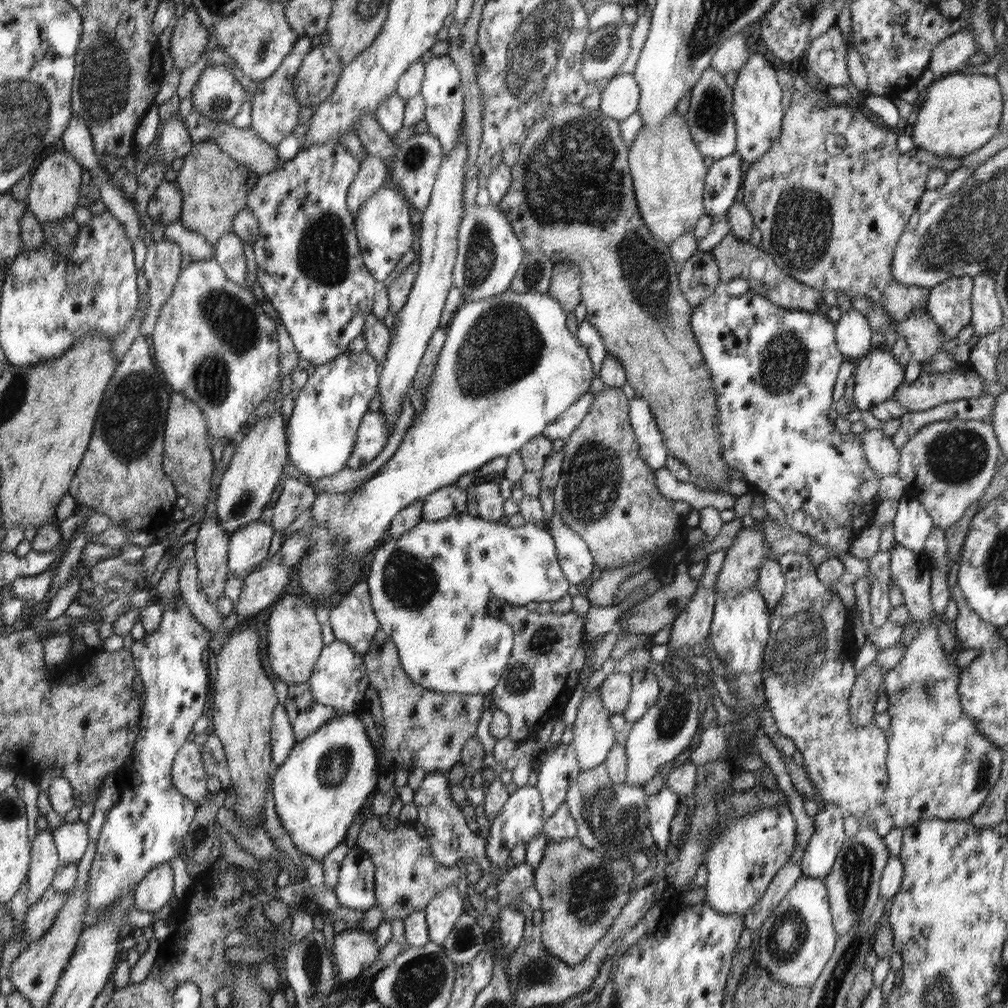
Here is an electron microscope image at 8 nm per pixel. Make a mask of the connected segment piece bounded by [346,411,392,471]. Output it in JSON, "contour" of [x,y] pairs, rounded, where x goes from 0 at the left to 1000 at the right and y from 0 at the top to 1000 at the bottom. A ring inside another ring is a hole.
{"contour":[[[375,408],[363,411],[355,425],[353,439],[343,463],[352,467],[368,459],[383,443],[388,430]]]}

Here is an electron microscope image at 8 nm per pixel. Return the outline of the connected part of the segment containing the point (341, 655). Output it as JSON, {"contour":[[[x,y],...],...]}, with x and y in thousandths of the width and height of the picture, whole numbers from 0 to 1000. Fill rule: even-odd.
{"contour":[[[331,635],[319,645],[318,651],[312,661],[311,670],[308,671],[305,679],[314,696],[318,696],[332,705],[349,705],[357,700],[361,687],[365,685],[365,681],[369,681],[365,679],[363,667],[361,659],[359,659],[359,651],[353,649],[350,641]]]}

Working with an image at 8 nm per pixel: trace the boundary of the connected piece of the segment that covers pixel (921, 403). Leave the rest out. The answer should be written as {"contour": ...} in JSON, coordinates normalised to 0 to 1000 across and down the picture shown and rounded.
{"contour":[[[954,360],[953,364],[938,369],[920,369],[916,368],[912,374],[905,380],[897,378],[890,385],[889,392],[886,397],[889,397],[901,409],[919,408],[929,403],[939,399],[950,398],[953,396],[961,397],[962,395],[970,395],[975,393],[976,375],[968,371],[962,361]]]}

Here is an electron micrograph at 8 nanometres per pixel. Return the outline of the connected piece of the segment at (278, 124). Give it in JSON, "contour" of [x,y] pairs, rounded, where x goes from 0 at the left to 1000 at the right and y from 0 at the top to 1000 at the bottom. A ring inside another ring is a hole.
{"contour":[[[301,36],[292,45],[293,48],[289,54],[282,60],[279,66],[272,70],[271,74],[268,74],[268,77],[255,80],[254,91],[252,91],[248,101],[250,103],[250,129],[264,143],[270,143],[270,145],[275,145],[280,137],[284,137],[296,125],[296,113],[298,113],[298,107],[300,107],[299,99],[296,99],[296,95],[292,94],[290,79],[292,79],[292,73],[296,71],[296,68],[300,67],[303,57],[311,51],[310,38]]]}

